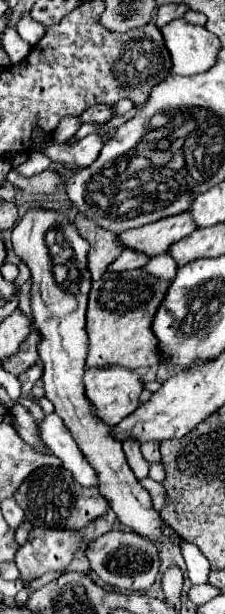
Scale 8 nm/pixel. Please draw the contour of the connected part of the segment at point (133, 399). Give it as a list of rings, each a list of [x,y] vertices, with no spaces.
[[[92,368],[86,370],[84,374],[84,394],[94,406],[94,416],[110,428],[138,408],[140,392],[142,392],[140,376],[126,368]]]

